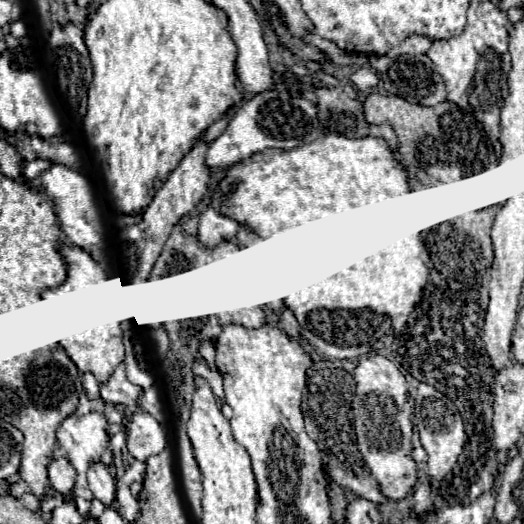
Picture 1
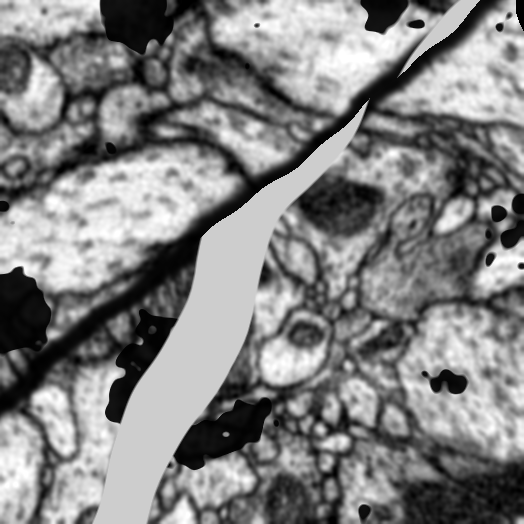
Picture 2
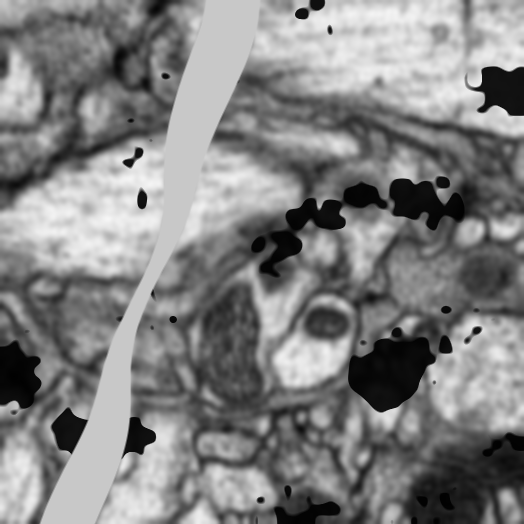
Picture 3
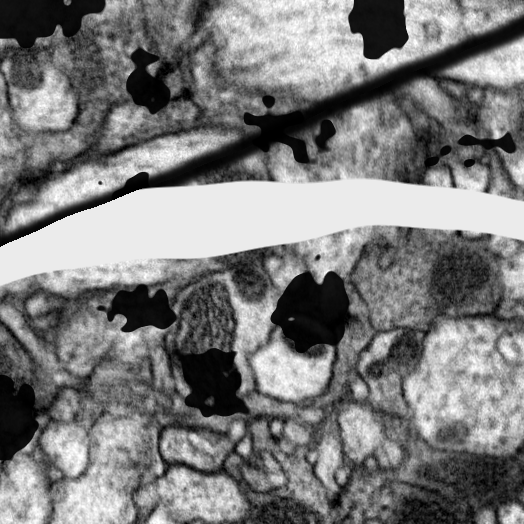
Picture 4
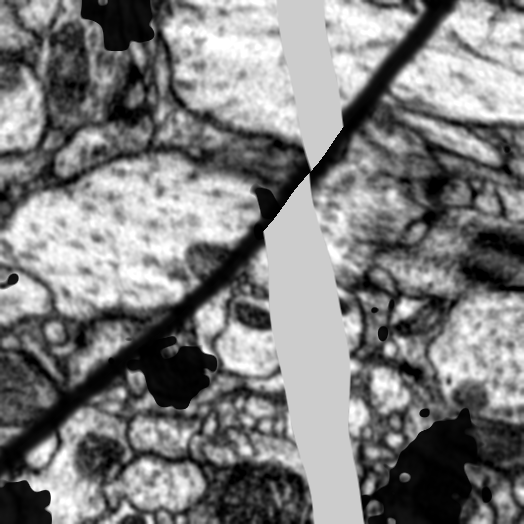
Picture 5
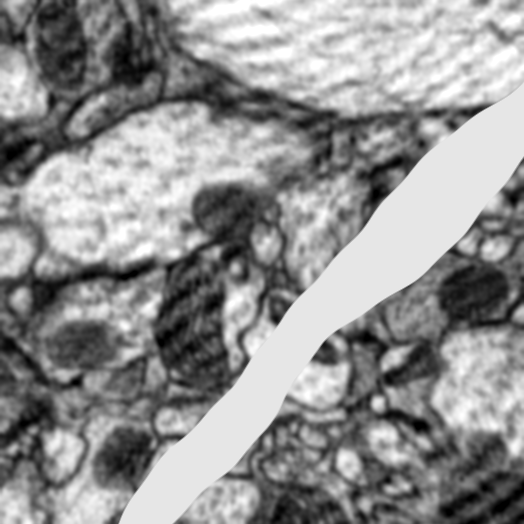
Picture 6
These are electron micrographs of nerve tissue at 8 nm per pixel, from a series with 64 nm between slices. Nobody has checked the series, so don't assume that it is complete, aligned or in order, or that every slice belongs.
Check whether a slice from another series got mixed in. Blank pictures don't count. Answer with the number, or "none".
1

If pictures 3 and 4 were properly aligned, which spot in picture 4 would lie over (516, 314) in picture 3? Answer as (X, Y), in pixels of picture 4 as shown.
(490, 320)

